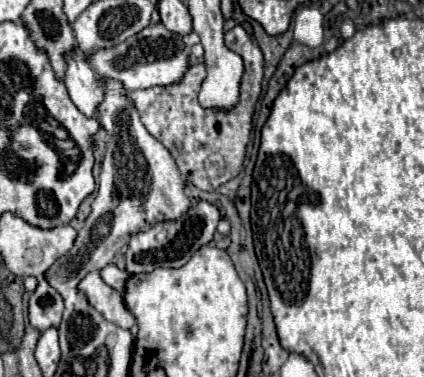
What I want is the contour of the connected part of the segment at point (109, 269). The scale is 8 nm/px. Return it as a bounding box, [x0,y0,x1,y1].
[100,264,128,292]

